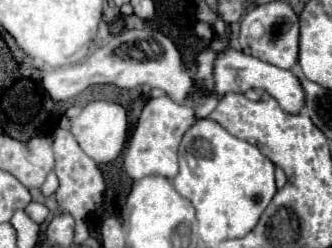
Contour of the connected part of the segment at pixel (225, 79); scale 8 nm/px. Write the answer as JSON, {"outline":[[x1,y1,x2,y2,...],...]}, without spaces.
{"outline":[[227,47,227,49,223,49,223,51,219,51,215,55,215,61,213,61,213,79,215,79,217,95,245,93,247,89,263,89,271,97,275,97,279,101,279,105,287,113,299,113,299,109,305,103,305,95,303,95,301,83,299,83,297,77,291,75,291,71,285,71,285,69,279,69,275,65,263,63,261,59,245,55,243,51,235,51,233,47]]}

